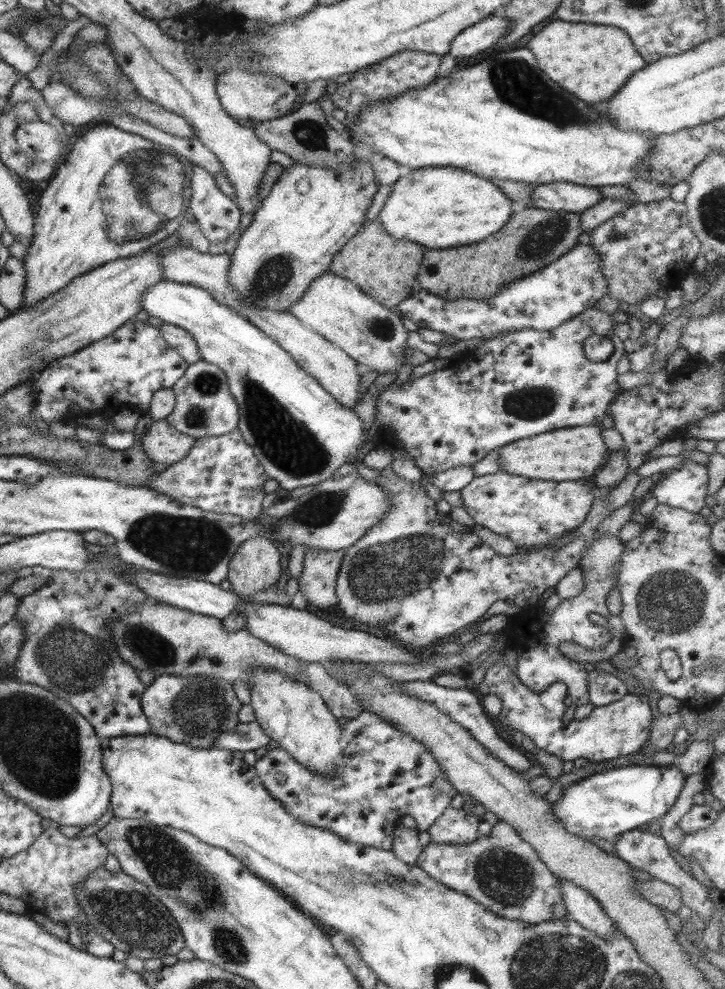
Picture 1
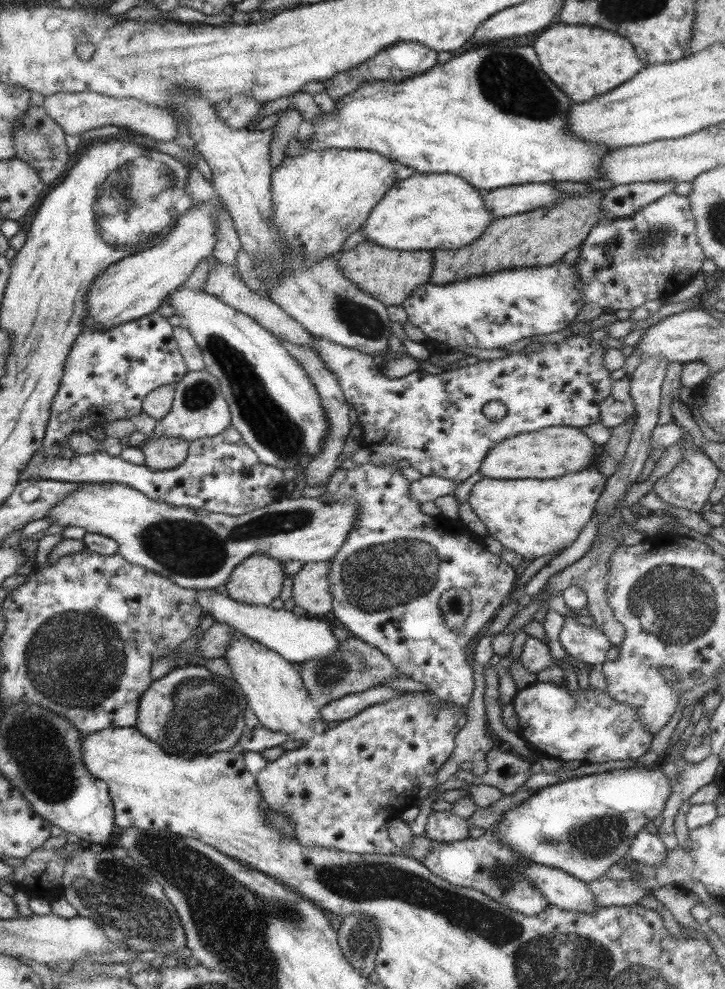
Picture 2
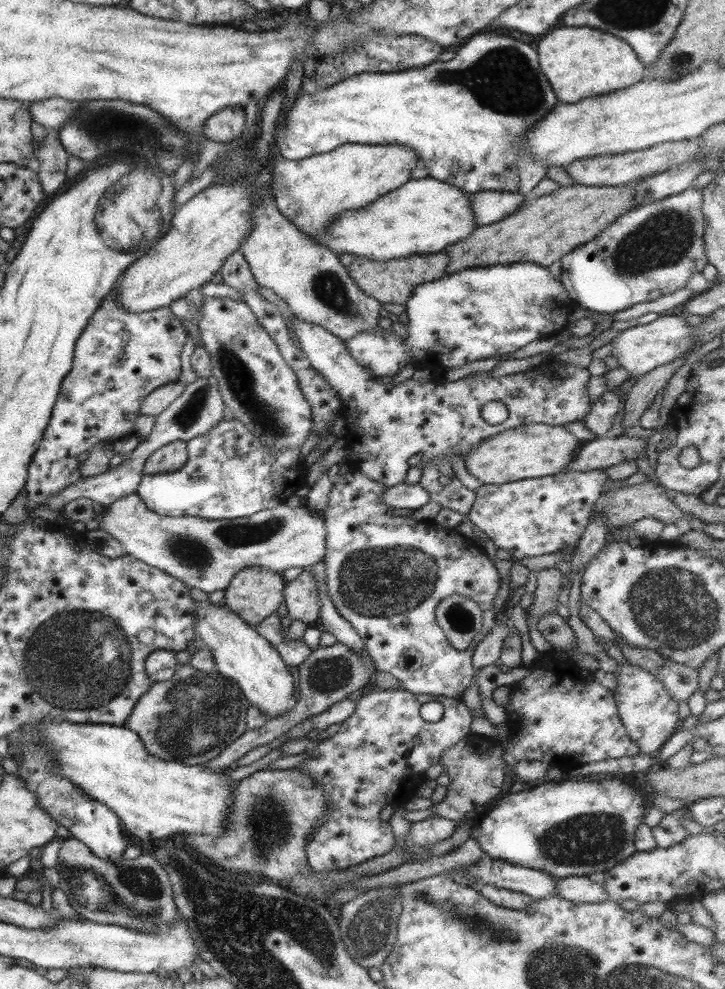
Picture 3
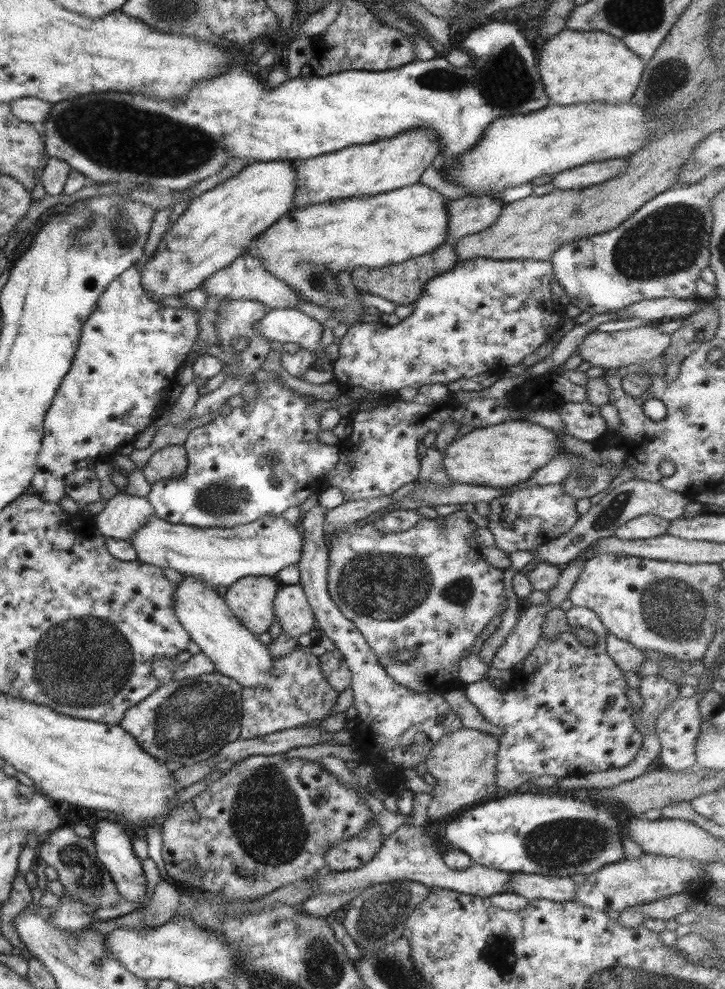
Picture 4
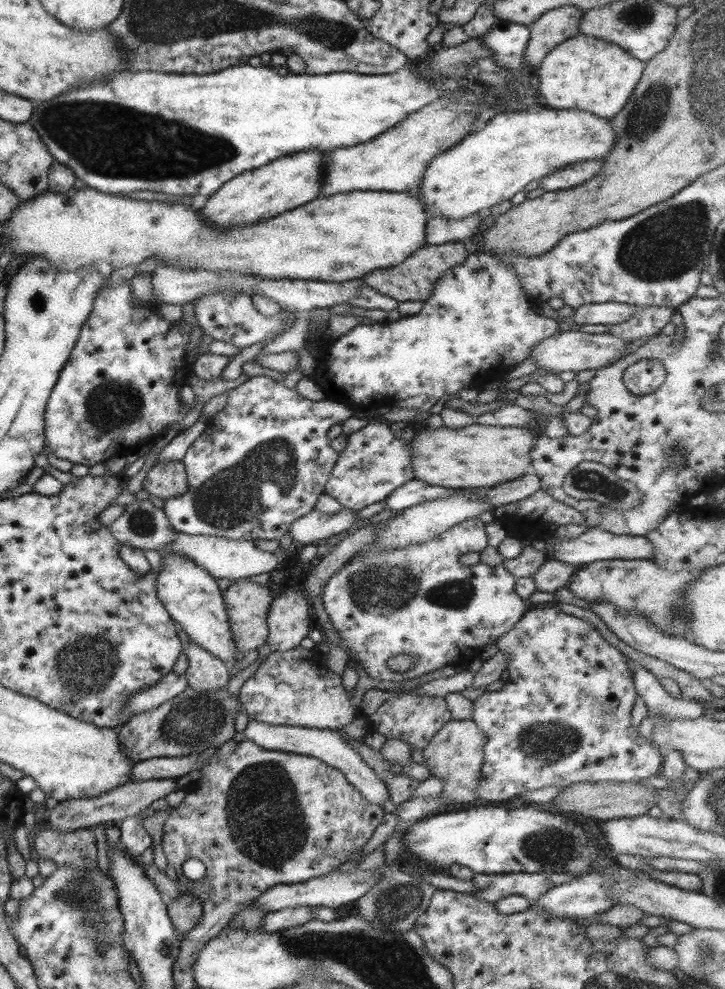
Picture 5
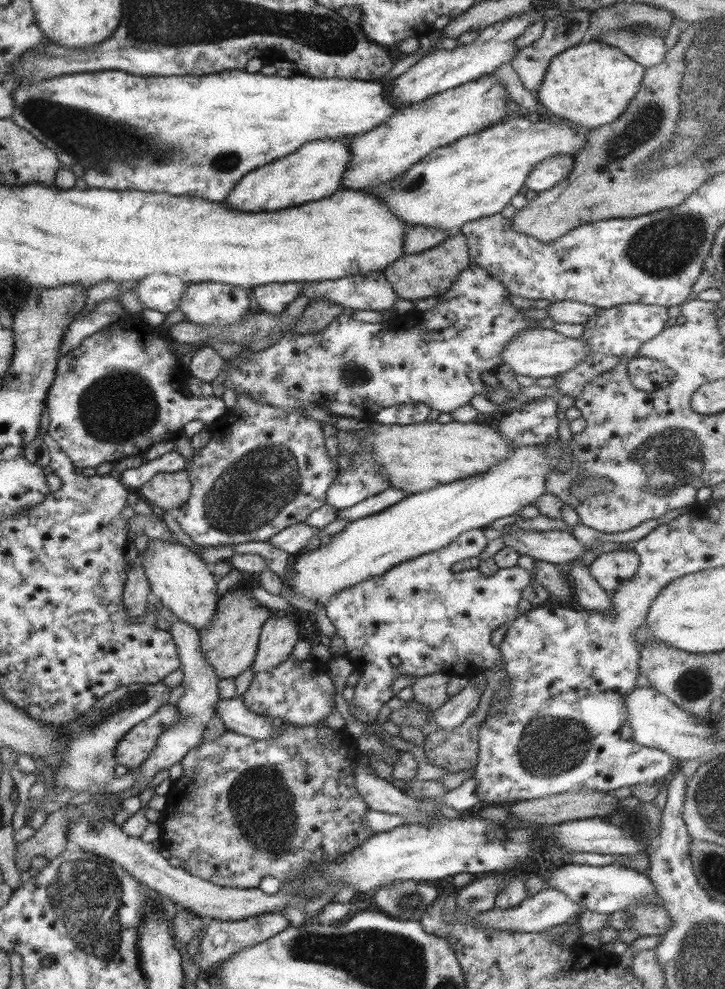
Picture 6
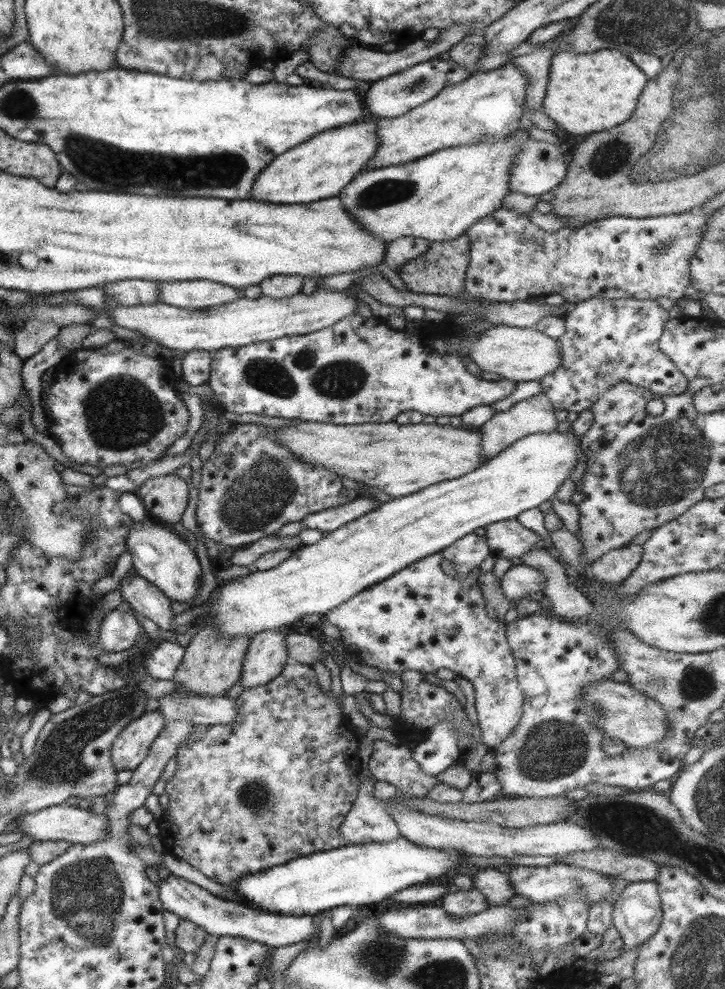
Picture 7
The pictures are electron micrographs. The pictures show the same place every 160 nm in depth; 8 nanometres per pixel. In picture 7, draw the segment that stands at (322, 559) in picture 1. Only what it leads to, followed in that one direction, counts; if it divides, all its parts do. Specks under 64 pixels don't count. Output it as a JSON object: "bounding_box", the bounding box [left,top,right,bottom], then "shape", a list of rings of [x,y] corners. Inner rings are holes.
{"bounding_box":[238,629,289,689],"shape":[[[276,629],[257,633],[249,639],[238,680],[244,689],[267,684],[289,662],[285,636],[285,632]]]}

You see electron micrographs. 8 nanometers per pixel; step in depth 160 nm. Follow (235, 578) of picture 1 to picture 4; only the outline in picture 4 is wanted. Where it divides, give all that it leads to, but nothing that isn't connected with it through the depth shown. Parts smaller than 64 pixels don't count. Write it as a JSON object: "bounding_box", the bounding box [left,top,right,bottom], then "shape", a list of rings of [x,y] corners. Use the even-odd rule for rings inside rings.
{"bounding_box":[222,576,278,637],"shape":[[[247,576],[226,587],[222,599],[243,629],[257,637],[273,624],[272,602],[278,588],[273,577]]]}

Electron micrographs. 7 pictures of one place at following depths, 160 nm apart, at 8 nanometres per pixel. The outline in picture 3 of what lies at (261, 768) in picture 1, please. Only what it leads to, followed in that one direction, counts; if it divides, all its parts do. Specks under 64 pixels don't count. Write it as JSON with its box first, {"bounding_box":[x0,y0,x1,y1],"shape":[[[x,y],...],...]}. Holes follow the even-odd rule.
{"bounding_box":[293,674,472,871],"shape":[[[374,674],[369,680],[370,684],[367,682],[363,686],[367,691],[354,702],[354,711],[341,722],[339,730],[331,736],[320,736],[320,743],[308,753],[308,758],[293,768],[312,778],[328,794],[328,812],[305,845],[307,865],[313,871],[347,869],[391,852],[394,843],[387,827],[386,812],[407,807],[406,802],[415,797],[417,784],[425,780],[425,770],[439,764],[439,754],[470,732],[472,717],[461,700],[431,694],[411,694],[411,691],[401,688],[376,689],[371,686],[373,678]],[[429,700],[443,704],[443,716],[437,722],[425,722],[420,717],[421,705]],[[413,740],[419,740],[419,743],[413,745]]]}

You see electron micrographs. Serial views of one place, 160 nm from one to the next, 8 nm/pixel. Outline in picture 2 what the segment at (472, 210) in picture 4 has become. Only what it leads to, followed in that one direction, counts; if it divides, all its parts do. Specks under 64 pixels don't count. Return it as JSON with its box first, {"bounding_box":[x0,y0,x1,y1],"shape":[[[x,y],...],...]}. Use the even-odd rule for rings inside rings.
{"bounding_box":[482,183,562,219],"shape":[[[527,183],[485,191],[482,201],[485,210],[495,219],[550,205],[562,194],[548,183]]]}

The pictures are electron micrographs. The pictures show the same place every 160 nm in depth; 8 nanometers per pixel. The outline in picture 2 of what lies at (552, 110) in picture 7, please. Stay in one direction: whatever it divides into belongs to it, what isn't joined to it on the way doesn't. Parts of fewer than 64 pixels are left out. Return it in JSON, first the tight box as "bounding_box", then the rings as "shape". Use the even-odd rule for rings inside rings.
{"bounding_box":[533,22,643,102],"shape":[[[560,22],[547,28],[533,44],[545,76],[563,90],[571,102],[585,102],[593,96],[605,94],[641,71],[643,62],[635,56],[631,46],[626,39],[607,30],[593,26],[565,26]]]}

